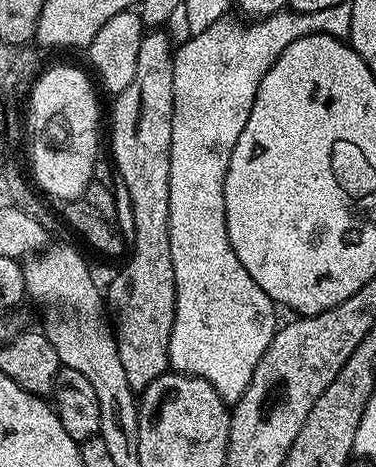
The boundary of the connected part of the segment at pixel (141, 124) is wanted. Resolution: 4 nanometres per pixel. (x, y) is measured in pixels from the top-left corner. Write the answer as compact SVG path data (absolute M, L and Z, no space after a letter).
M151 29L144 34L140 43L140 53L137 54L137 65L133 74L133 81L125 86L119 94L114 96L115 108L111 111L111 151L115 154L115 167L123 178L123 187L127 190L127 203L131 206L131 231L135 234L135 244L130 244L129 254L126 256L127 264L119 271L119 276L111 283L111 288L106 288L105 295L111 298L111 307L115 310L115 319L119 322L117 327L117 342L121 365L125 369L125 377L136 393L142 393L147 386L157 377L161 377L169 367L169 337L175 324L175 274L173 273L173 257L169 249L169 153L171 152L171 118L173 117L173 61L175 53L170 35L163 29Z

